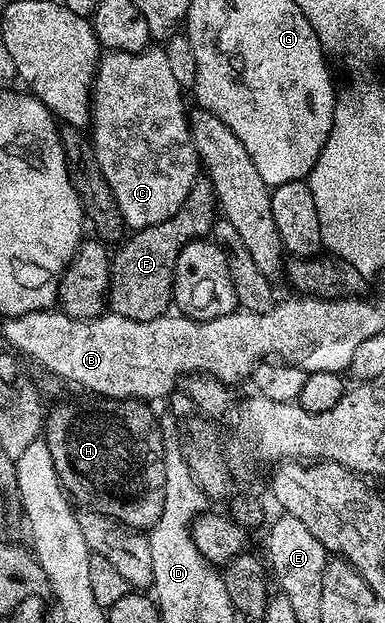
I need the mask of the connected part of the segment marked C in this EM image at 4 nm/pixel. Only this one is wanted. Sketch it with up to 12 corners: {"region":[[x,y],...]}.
{"region":[[163,48],[111,50],[91,145],[125,226],[171,218],[200,162]]}

